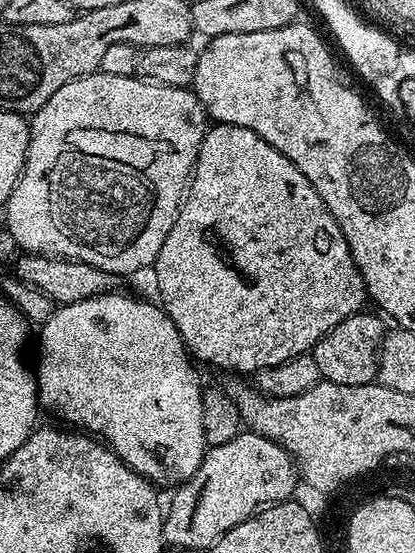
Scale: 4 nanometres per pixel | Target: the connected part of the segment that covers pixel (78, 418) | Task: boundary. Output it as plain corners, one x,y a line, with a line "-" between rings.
120,293
95,294
88,300
78,300
74,304
65,306
57,305
53,309
50,320
46,320
39,331
39,334
41,333
40,363
34,366
38,402
41,407
49,406
64,421
61,423
72,428
83,427
89,435
103,440
108,449
119,456
134,472
147,478
149,482
160,488
163,486
175,488
180,483
190,480
190,476
194,476
194,472
198,472
198,464
202,464
204,459
206,443
202,432
202,396
204,395
202,381
200,382
199,376
196,375
195,368
197,369
197,367
188,353
187,346
184,345
174,320
170,320
170,316
164,311
163,306
155,301
147,302
144,298
131,298
128,294

